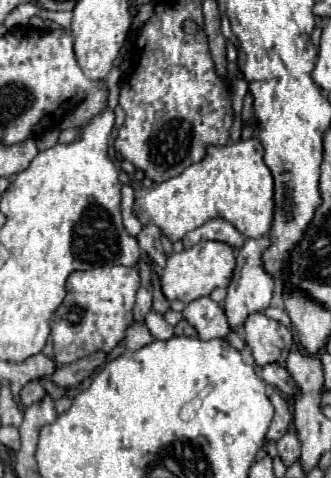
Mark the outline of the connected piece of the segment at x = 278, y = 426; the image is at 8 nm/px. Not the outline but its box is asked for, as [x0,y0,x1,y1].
[267,392,293,442]

